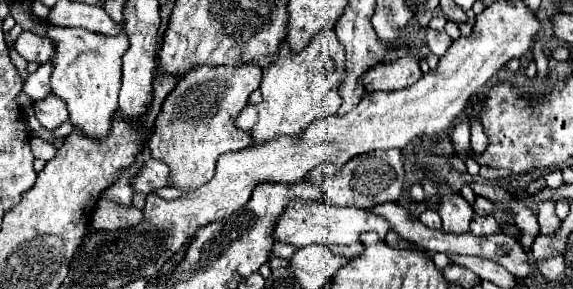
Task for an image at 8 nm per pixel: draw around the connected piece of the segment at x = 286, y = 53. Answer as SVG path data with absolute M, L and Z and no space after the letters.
M320 29L300 53L294 53L288 43L280 43L274 61L264 67L260 85L262 103L248 105L236 125L250 131L254 143L264 143L278 135L300 135L312 121L336 115L342 103L338 89L346 77L344 55L344 47L334 29Z

